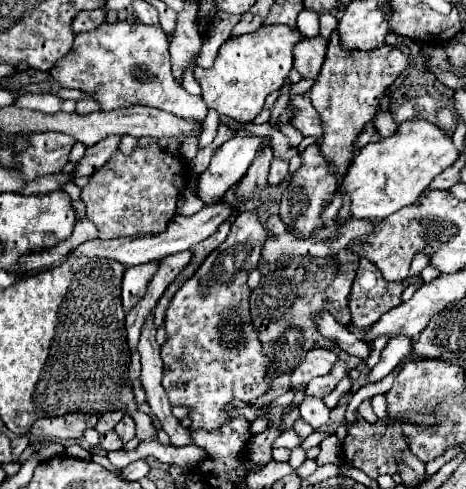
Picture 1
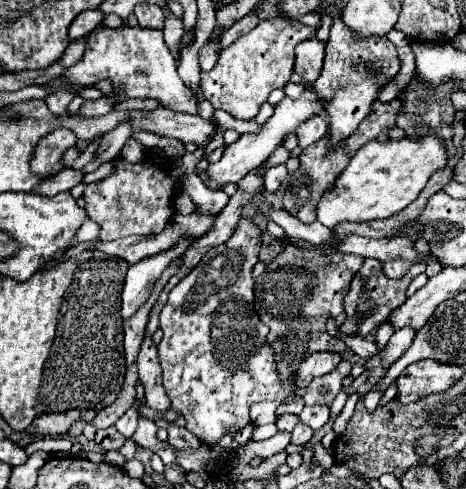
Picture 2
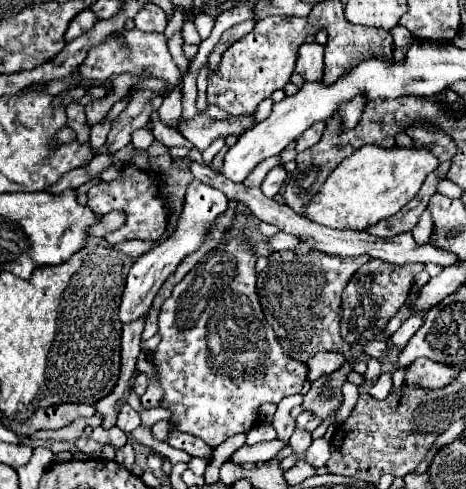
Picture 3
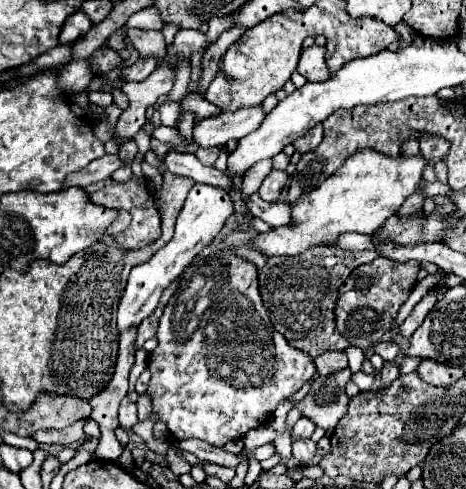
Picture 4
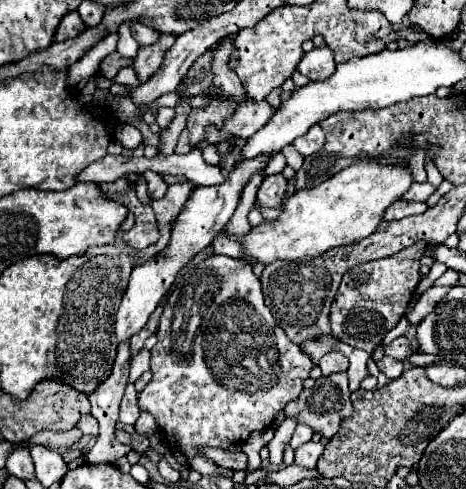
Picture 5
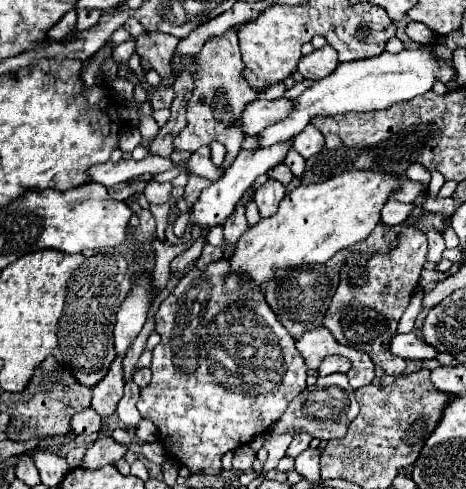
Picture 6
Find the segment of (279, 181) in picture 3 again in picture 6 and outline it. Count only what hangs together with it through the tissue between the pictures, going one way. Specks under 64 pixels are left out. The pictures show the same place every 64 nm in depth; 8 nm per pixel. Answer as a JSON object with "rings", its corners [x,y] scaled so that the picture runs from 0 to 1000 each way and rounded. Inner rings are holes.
{"rings":[[[575,364],[575,372],[549,384],[549,397],[545,397],[545,413],[558,425],[558,442],[575,446],[592,438],[592,425],[609,401],[614,401],[614,380],[588,364]]]}

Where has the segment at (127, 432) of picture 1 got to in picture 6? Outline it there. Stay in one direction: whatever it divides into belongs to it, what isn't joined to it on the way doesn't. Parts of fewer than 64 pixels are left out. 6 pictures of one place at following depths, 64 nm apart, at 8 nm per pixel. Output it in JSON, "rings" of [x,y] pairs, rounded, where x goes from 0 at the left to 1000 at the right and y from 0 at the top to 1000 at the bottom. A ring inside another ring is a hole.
{"rings":[[[275,777],[270,789],[266,789],[266,810],[253,822],[253,851],[279,875],[288,875],[300,863],[300,855],[305,855],[300,843],[296,843],[296,834],[292,834],[296,810],[300,810],[300,793],[283,777]]]}

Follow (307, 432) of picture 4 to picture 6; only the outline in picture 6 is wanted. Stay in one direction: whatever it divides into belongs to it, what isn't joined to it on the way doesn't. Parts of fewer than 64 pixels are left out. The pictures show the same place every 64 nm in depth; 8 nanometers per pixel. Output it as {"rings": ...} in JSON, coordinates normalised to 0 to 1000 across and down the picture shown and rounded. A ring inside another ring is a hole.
{"rings":[[[635,883],[635,888],[631,888],[631,900],[627,900],[627,904],[622,904],[622,912],[618,912],[614,933],[635,937],[648,920],[657,920],[657,916],[661,916],[665,900],[670,900],[670,896],[665,896],[657,883]]]}

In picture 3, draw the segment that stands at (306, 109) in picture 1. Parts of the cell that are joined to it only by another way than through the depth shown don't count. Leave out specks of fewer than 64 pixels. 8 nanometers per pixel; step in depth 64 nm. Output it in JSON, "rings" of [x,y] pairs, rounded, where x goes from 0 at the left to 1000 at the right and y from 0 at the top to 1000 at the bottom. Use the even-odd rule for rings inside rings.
{"rings":[[[700,249],[670,254],[670,262],[661,262],[661,270],[652,270],[652,278],[644,278],[644,286],[635,286],[635,307],[648,311],[648,307],[674,299],[678,290],[687,290],[695,262],[700,262]]]}

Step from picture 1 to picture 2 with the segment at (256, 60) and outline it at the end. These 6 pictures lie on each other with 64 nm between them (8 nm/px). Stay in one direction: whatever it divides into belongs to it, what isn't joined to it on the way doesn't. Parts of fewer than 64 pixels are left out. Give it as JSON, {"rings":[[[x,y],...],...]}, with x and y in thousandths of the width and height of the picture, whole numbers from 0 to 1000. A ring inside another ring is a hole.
{"rings":[[[562,41],[541,65],[502,82],[472,106],[464,135],[451,147],[429,147],[429,180],[438,200],[464,221],[485,225],[502,241],[541,245],[558,213],[571,209],[588,180],[609,180],[631,135],[631,94],[670,74],[670,57],[635,41]]]}

